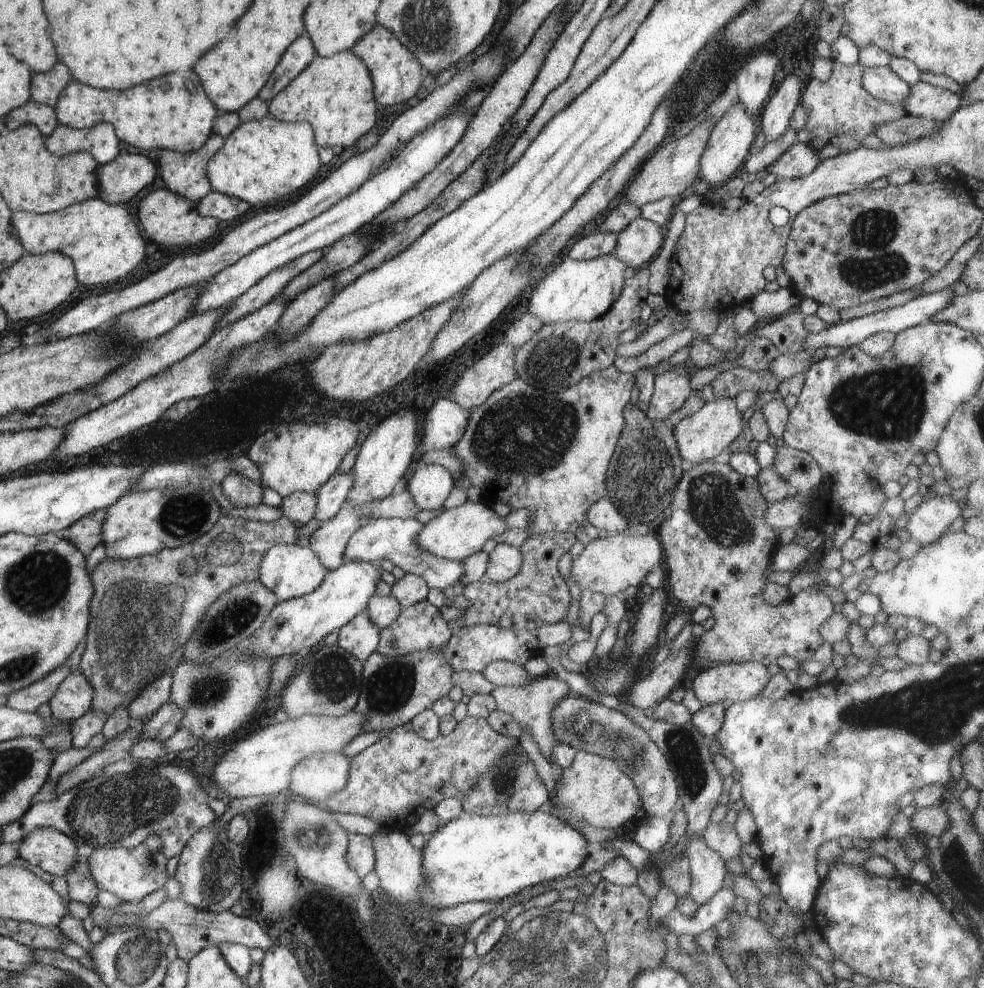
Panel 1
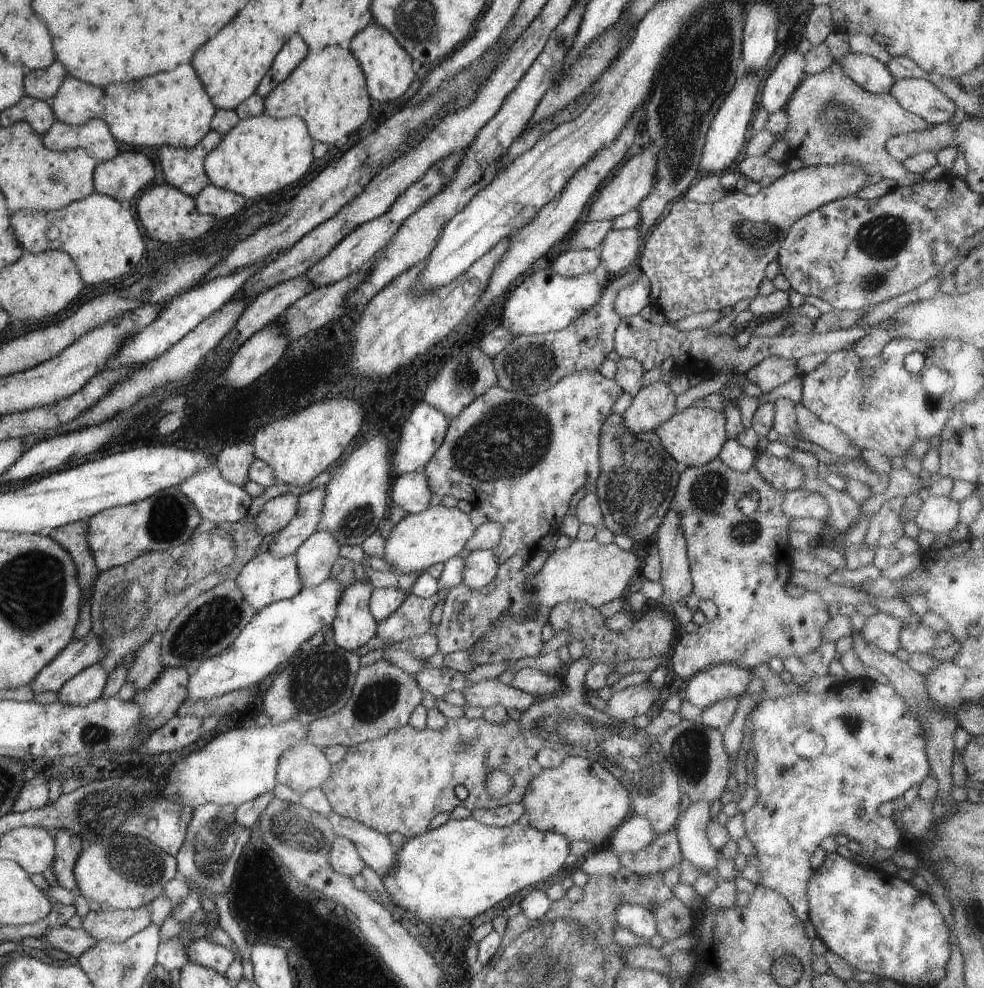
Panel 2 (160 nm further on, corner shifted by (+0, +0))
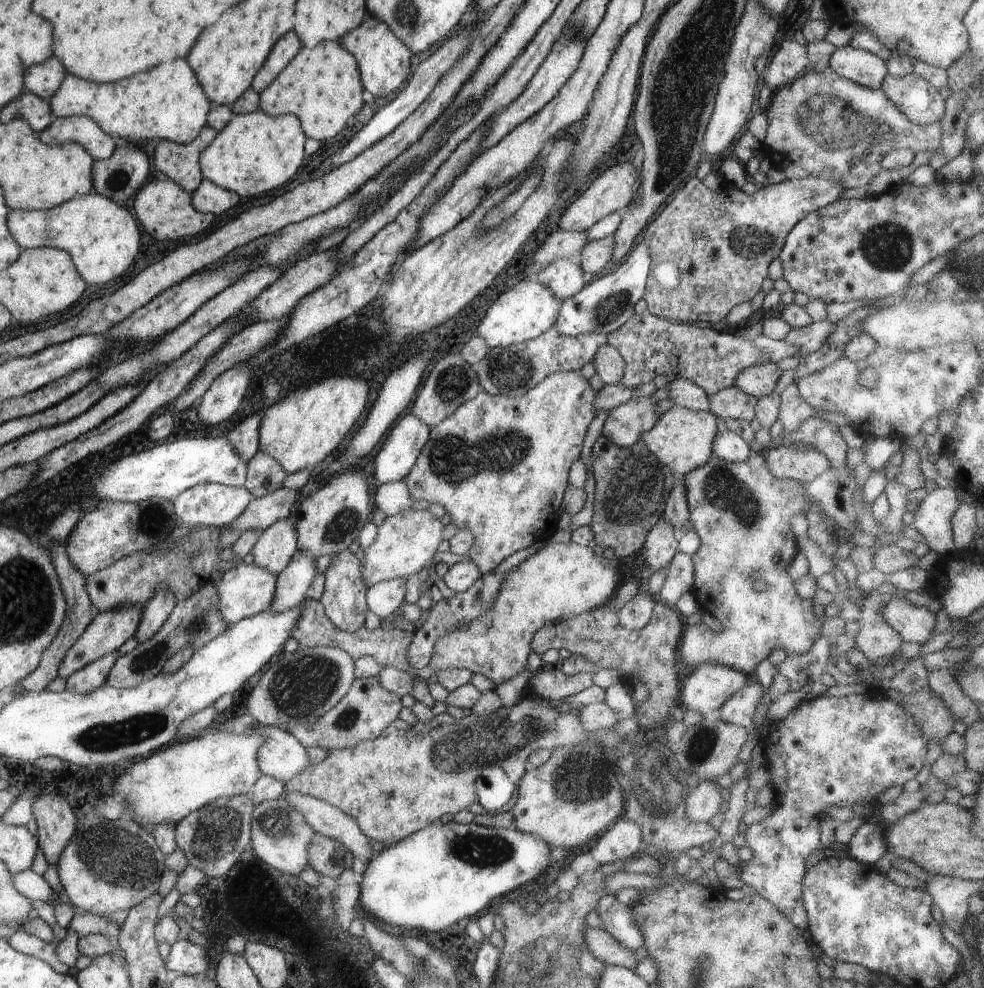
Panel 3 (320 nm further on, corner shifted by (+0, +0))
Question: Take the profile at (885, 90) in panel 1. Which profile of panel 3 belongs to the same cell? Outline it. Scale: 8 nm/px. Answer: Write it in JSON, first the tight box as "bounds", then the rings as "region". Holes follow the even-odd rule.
{"bounds":[829,45,889,89],"region":[[[850,45],[834,51],[829,68],[842,78],[871,89],[880,89],[889,73],[887,61],[883,58]]]}

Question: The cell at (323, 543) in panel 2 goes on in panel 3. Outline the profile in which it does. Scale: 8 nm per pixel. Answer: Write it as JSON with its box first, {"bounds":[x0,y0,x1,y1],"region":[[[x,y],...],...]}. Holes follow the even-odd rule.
{"bounds":[269,551,318,613],"region":[[[297,551],[290,564],[278,575],[269,610],[281,613],[293,609],[306,600],[306,591],[318,574],[312,555]]]}

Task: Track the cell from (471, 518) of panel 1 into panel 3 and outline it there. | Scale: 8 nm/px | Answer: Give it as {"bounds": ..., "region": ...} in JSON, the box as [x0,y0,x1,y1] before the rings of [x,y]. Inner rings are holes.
{"bounds":[361,509,444,585],"region":[[[408,509],[404,512],[387,516],[377,526],[377,537],[367,549],[364,549],[364,557],[361,561],[361,577],[370,585],[380,581],[390,581],[395,578],[407,578],[419,573],[428,560],[438,550],[438,544],[442,540],[444,524],[436,520],[426,509]]]}

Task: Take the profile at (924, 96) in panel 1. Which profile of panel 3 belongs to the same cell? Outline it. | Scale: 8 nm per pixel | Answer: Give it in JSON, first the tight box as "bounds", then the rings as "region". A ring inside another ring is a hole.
{"bounds":[880,72,945,125],"region":[[[913,72],[905,77],[888,73],[880,89],[914,124],[933,125],[945,113],[945,100],[938,89]]]}

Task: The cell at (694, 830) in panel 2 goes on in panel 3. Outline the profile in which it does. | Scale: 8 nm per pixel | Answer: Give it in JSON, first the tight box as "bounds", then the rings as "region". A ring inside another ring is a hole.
{"bounds":[685,781,725,823],"region":[[[699,781],[687,794],[685,815],[693,823],[708,823],[718,814],[725,799],[725,791],[716,781]]]}

